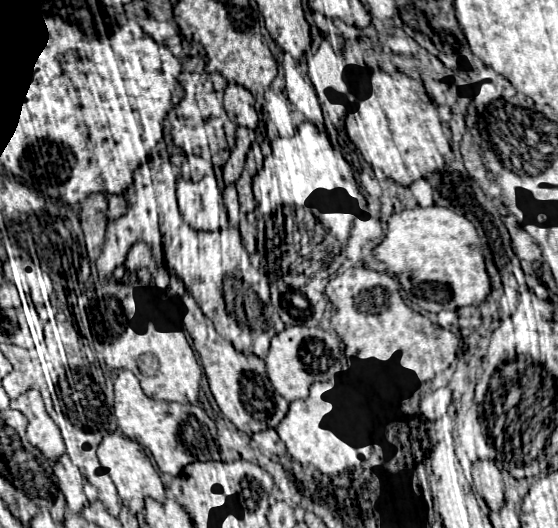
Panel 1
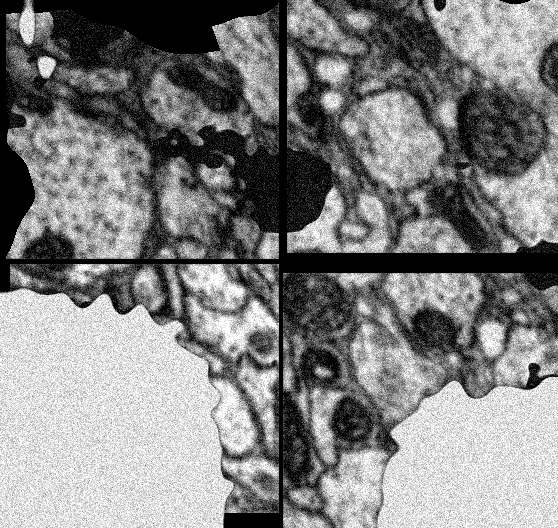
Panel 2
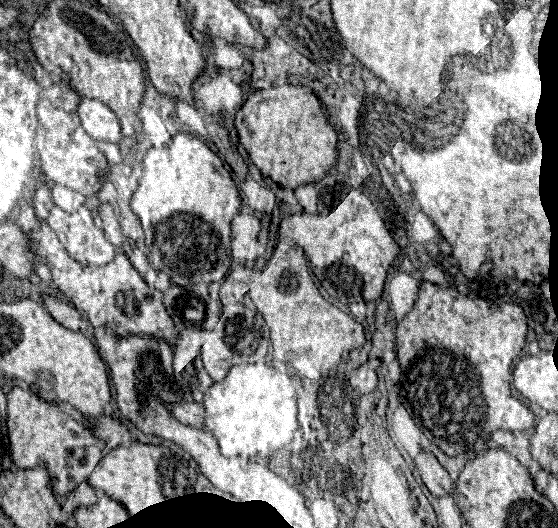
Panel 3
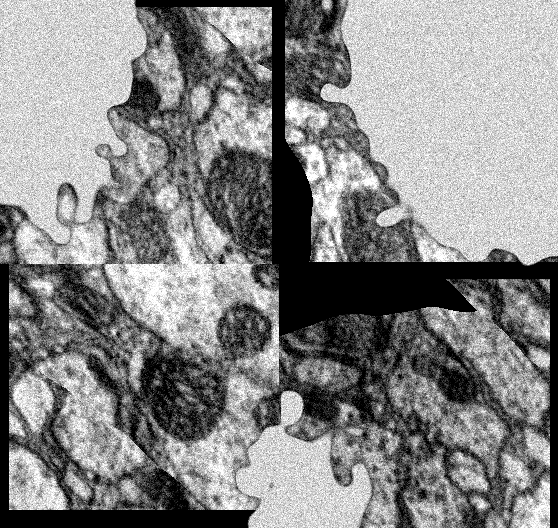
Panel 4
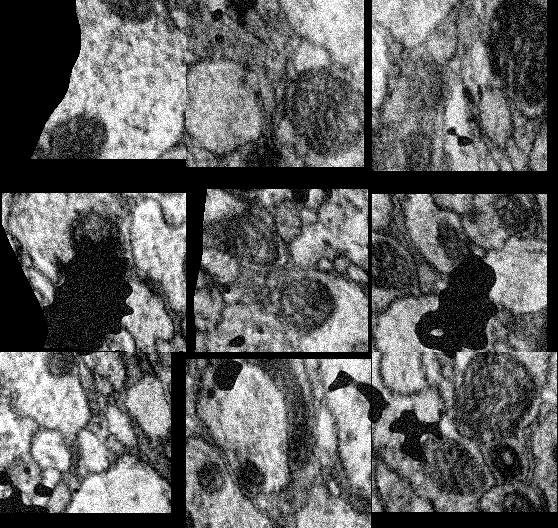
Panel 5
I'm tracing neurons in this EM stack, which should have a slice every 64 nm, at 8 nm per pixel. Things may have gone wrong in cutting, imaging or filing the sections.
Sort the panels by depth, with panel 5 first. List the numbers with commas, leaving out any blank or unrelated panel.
5, 1, 4, 3, 2

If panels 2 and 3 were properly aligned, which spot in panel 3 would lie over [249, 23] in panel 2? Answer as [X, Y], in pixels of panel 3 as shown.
[160, 3]

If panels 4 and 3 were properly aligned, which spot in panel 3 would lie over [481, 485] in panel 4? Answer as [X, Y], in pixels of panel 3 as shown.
[116, 141]

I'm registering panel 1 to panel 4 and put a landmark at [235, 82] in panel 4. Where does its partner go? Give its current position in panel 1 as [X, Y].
[544, 291]

